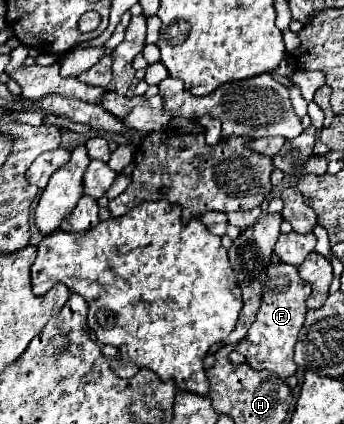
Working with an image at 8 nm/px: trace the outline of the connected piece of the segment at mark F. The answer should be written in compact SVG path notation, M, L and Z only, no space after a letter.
M268 262L266 266L266 290L262 294L262 306L252 322L248 334L236 346L236 352L246 356L254 370L270 370L282 380L296 372L294 364L294 344L306 314L306 298L310 296L310 286L302 282L298 268L284 262Z

